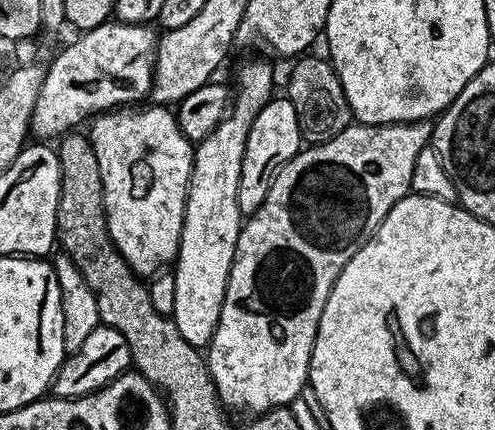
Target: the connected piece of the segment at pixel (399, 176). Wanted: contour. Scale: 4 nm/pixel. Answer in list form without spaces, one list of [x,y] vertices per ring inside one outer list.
[[[415,120],[411,124],[360,124],[353,122],[337,138],[329,138],[324,144],[312,144],[304,147],[289,163],[279,170],[275,180],[269,186],[269,194],[265,194],[265,202],[257,211],[246,217],[240,227],[233,266],[229,274],[229,282],[225,290],[225,298],[221,306],[221,318],[217,322],[217,330],[213,334],[209,347],[205,352],[207,372],[215,384],[215,395],[219,397],[224,409],[236,408],[239,412],[258,414],[271,408],[290,405],[292,400],[300,399],[302,388],[306,389],[311,374],[311,355],[317,338],[317,330],[321,322],[321,310],[325,310],[325,302],[331,293],[331,287],[337,282],[343,267],[357,254],[357,250],[367,241],[369,233],[375,232],[377,226],[389,214],[389,210],[404,196],[411,192],[413,166],[417,162],[417,154],[428,147],[433,140],[433,124],[431,120]]]

